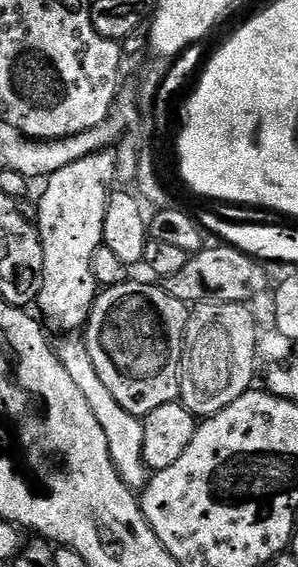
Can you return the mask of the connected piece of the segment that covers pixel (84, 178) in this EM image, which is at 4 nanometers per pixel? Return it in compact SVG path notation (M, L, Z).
M103 151L80 159L80 163L68 163L68 167L60 167L60 171L45 178L43 185L46 186L42 189L42 198L38 201L38 217L36 216L38 234L44 247L44 275L36 305L37 308L42 308L40 317L47 330L55 329L56 332L62 333L61 335L74 335L90 319L90 308L100 292L96 275L92 275L92 255L96 255L96 251L103 244L104 215L112 192L110 180L113 182L115 177L115 154Z

